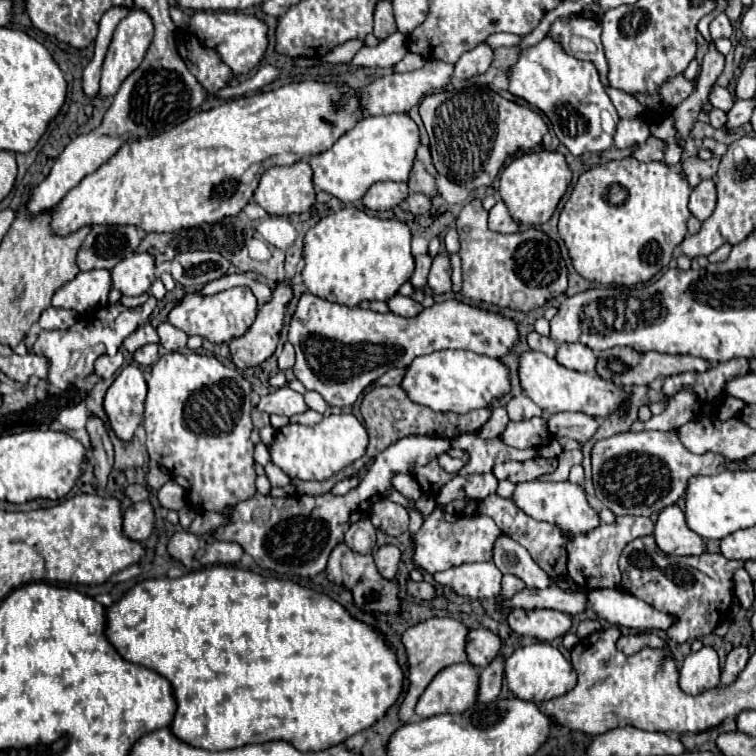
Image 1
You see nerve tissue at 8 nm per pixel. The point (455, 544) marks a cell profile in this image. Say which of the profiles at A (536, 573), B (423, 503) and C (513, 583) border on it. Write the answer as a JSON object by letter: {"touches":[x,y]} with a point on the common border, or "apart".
{"A":{"touches":[493,546]},"B":{"touches":[430,513]},"C":"apart"}

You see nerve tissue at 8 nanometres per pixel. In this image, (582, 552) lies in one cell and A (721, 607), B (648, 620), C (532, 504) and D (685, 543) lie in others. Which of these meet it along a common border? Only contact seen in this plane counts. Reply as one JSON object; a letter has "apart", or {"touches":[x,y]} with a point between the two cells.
{"A":{"touches":[620,556]},"B":{"touches":[605,588]},"C":{"touches":[586,532]},"D":{"touches":[653,526]}}

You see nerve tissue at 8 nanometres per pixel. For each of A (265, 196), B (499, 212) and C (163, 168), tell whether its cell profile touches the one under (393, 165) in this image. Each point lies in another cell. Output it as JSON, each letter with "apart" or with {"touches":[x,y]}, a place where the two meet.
{"A":{"touches":[312,174]},"B":"apart","C":{"touches":[335,140]}}

